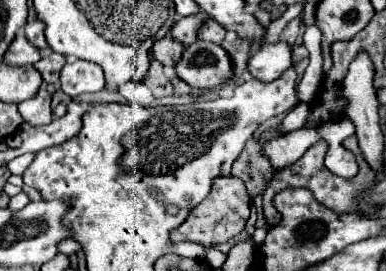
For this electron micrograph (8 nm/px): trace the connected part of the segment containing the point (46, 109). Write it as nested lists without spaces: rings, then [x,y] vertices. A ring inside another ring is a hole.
[[[45,85],[39,87],[39,91],[37,91],[37,95],[33,99],[21,101],[19,103],[19,111],[21,111],[21,117],[29,125],[51,123],[51,119],[53,119],[53,113],[51,113],[51,95],[47,93]]]

